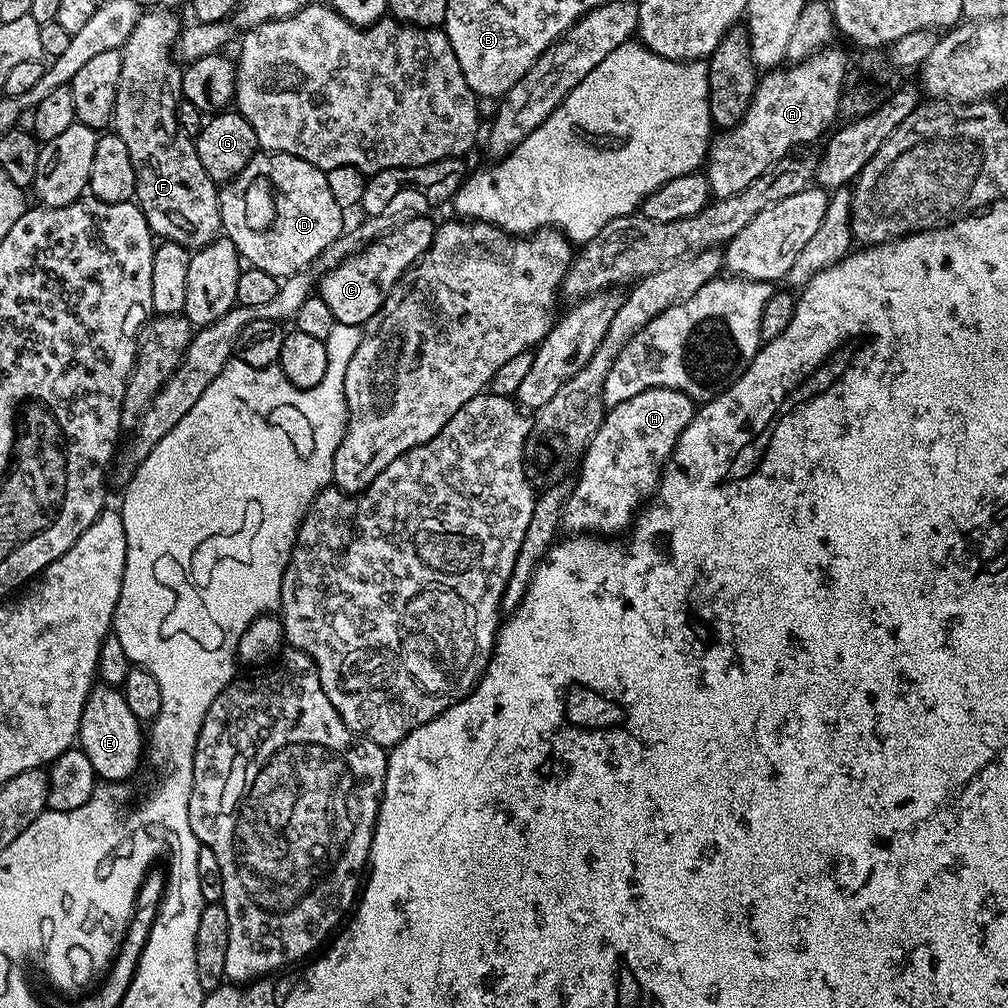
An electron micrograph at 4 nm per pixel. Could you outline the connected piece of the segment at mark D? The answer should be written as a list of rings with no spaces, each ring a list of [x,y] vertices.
[[[261,151],[234,179],[219,189],[218,195],[223,235],[234,242],[236,251],[251,267],[266,270],[266,274],[277,278],[287,278],[315,265],[322,250],[337,240],[346,228],[345,209],[340,208],[330,194],[327,171],[290,154]]]

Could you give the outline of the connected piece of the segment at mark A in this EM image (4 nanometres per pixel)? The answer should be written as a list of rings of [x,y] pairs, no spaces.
[[[828,46],[791,66],[765,71],[759,77],[754,98],[744,117],[733,128],[723,129],[720,137],[717,135],[711,141],[706,157],[706,175],[713,197],[746,190],[754,178],[787,157],[793,151],[791,148],[808,144],[820,135],[823,137],[824,127],[837,123],[840,98],[846,87],[844,71],[848,68],[848,56],[842,49],[834,47]]]

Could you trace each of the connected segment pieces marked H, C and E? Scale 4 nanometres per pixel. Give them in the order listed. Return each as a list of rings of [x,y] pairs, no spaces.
[[[673,388],[642,390],[642,394],[634,394],[634,398],[626,402],[611,405],[579,461],[578,475],[564,507],[563,527],[569,528],[572,534],[595,534],[600,538],[616,538],[620,536],[619,532],[627,533],[640,509],[656,495],[664,464],[670,458],[682,430],[690,426],[696,409],[697,405],[692,399],[682,394],[682,390]]]
[[[416,214],[400,222],[405,224],[397,228],[396,225],[389,227],[383,236],[364,245],[360,251],[347,256],[336,268],[319,277],[318,295],[326,306],[330,306],[330,314],[334,314],[337,324],[362,326],[380,309],[398,278],[402,278],[404,271],[411,268],[430,246],[437,229],[437,225],[432,224],[432,218],[428,214]]]
[[[96,686],[93,687],[92,693],[86,698],[86,702],[84,703],[84,709],[82,710],[82,722],[80,723],[80,734],[78,737],[78,746],[84,753],[86,754],[86,758],[90,758],[90,766],[94,766],[94,770],[96,771],[97,777],[101,781],[104,782],[116,782],[112,780],[128,780],[132,775],[136,772],[136,767],[140,764],[140,756],[142,760],[142,753],[146,748],[146,736],[142,731],[140,733],[140,728],[142,728],[141,721],[137,720],[134,716],[133,711],[130,710],[130,707],[126,704],[126,698],[124,697],[123,691],[120,688],[110,688],[107,686]]]

